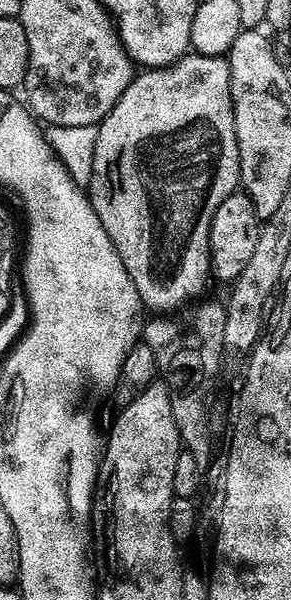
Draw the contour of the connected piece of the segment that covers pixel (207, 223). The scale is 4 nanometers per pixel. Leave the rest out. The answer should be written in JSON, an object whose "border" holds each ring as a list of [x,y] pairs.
{"border":[[[191,51],[186,55],[174,61],[172,65],[168,65],[161,69],[147,69],[140,72],[140,75],[132,76],[129,87],[125,87],[125,91],[121,95],[121,99],[113,107],[113,111],[109,111],[109,115],[105,115],[99,122],[97,131],[97,147],[93,151],[93,175],[91,176],[91,184],[89,186],[89,196],[91,198],[91,206],[93,211],[97,211],[97,219],[101,219],[101,227],[105,227],[105,235],[109,235],[109,239],[113,243],[113,247],[117,251],[117,255],[121,255],[121,263],[125,263],[125,271],[129,271],[129,279],[133,279],[133,287],[137,287],[139,292],[139,300],[144,306],[147,305],[151,311],[173,311],[179,306],[186,304],[190,299],[196,298],[199,292],[207,285],[207,277],[212,276],[211,272],[211,248],[209,247],[209,231],[211,230],[211,220],[213,219],[213,211],[217,211],[217,207],[221,207],[221,203],[225,203],[225,199],[231,193],[236,192],[240,188],[239,180],[239,152],[237,151],[237,131],[235,130],[235,108],[233,107],[233,99],[231,98],[231,63],[226,56],[210,57],[209,55],[201,55],[200,53]]]}

